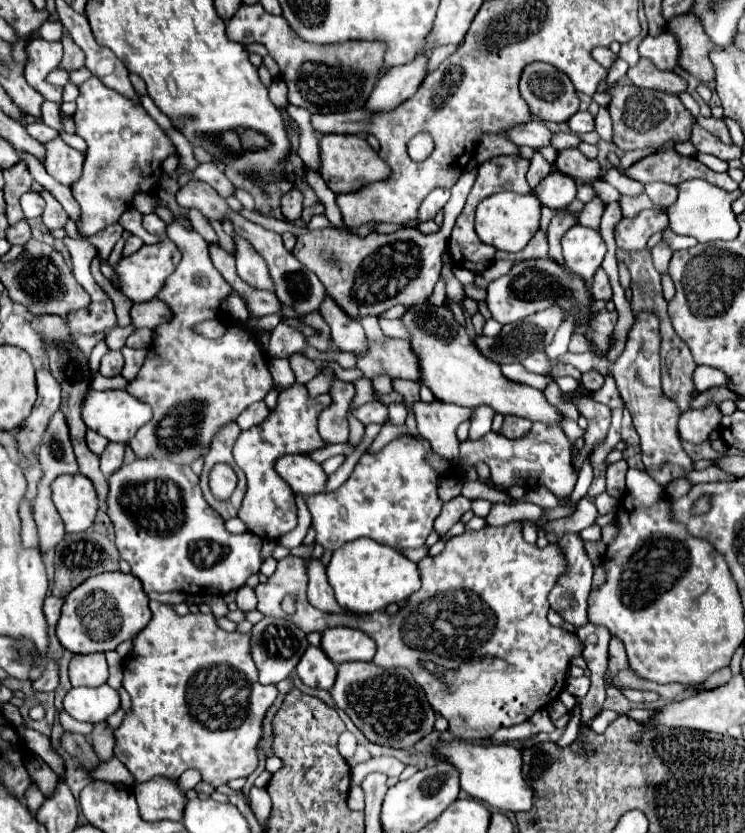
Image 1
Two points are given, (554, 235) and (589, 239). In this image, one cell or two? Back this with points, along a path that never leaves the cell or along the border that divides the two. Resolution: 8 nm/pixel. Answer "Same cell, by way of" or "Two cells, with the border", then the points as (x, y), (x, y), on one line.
Two cells, with the border (575, 275), (575, 273), (570, 269), (570, 267), (566, 264), (566, 261), (564, 260), (561, 239), (562, 236), (571, 228), (571, 225), (578, 223)

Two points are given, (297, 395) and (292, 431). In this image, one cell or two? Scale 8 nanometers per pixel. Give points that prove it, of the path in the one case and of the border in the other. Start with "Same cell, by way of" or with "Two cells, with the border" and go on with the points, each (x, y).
Same cell, by way of (290, 412)

